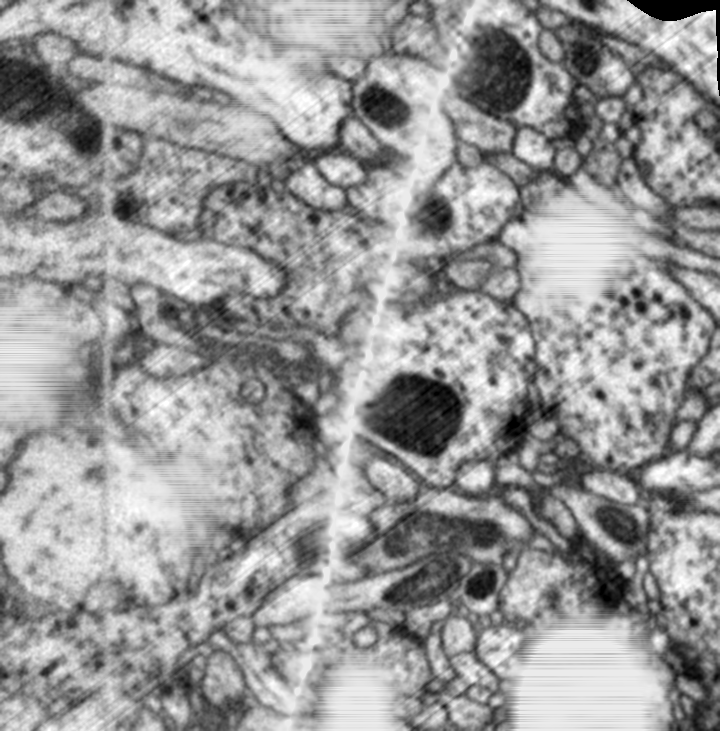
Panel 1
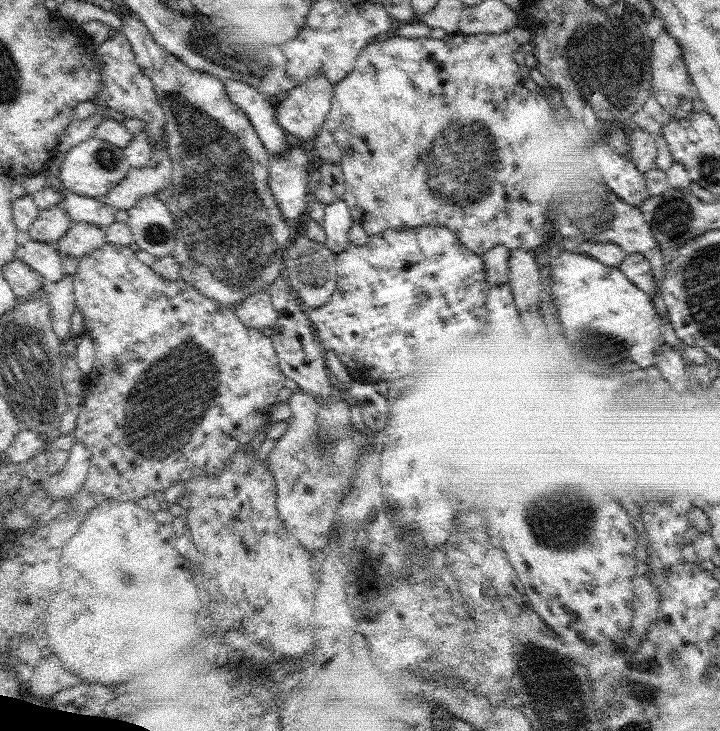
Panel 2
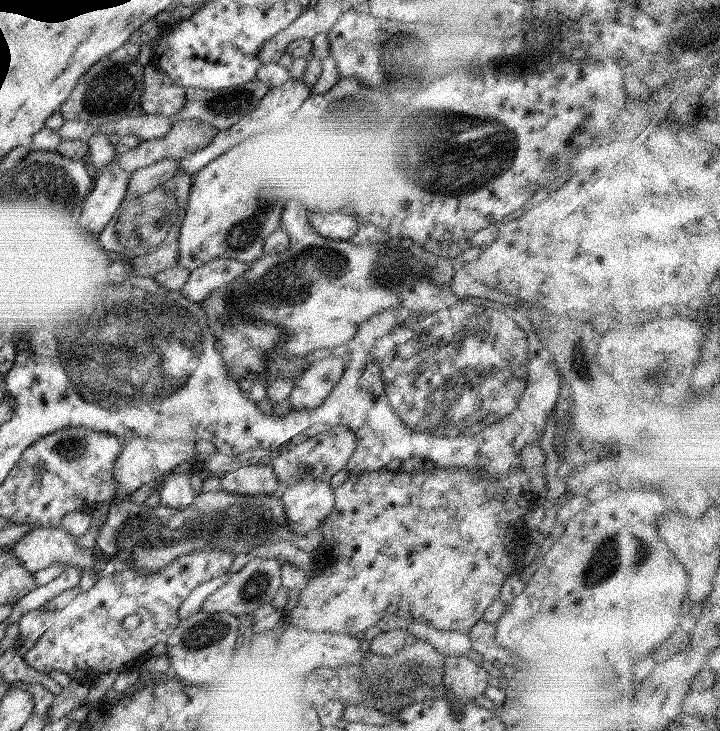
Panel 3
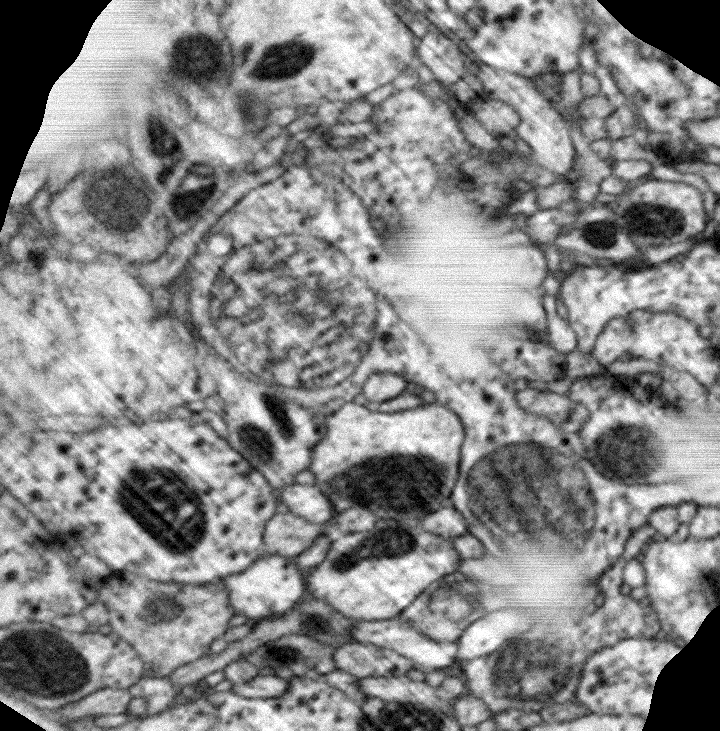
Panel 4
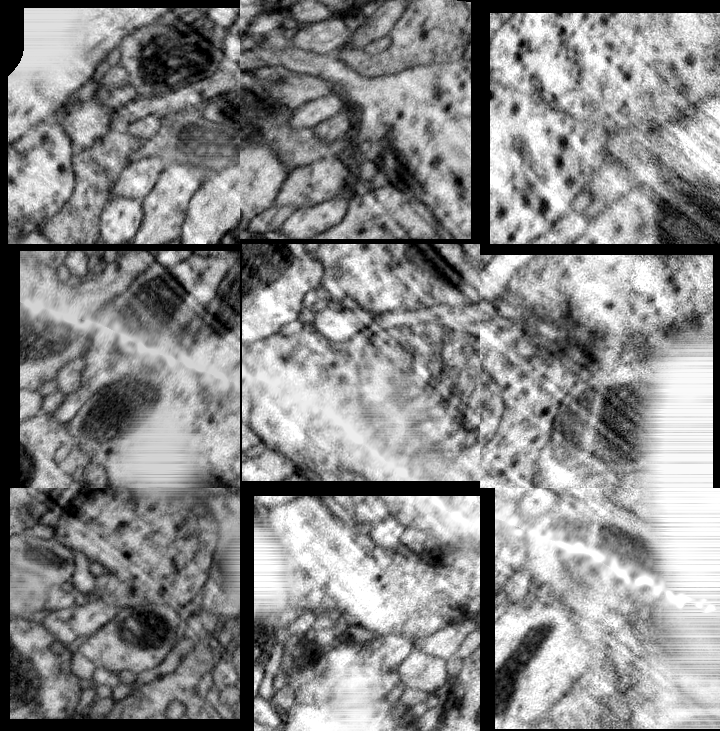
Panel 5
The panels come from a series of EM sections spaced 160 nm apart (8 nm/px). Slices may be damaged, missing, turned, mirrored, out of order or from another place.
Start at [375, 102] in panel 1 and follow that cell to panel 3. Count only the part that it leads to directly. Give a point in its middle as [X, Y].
[237, 203]

